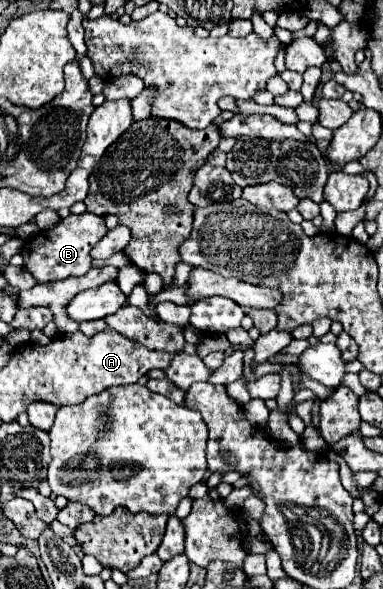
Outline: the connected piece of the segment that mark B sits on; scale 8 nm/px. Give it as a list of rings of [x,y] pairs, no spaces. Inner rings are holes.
[[[82,213],[82,215],[68,215],[62,219],[54,229],[40,231],[32,239],[25,241],[22,247],[24,267],[38,279],[38,283],[52,283],[68,277],[80,277],[86,275],[92,267],[90,249],[96,245],[100,237],[106,235],[104,217],[98,217],[94,213]]]

